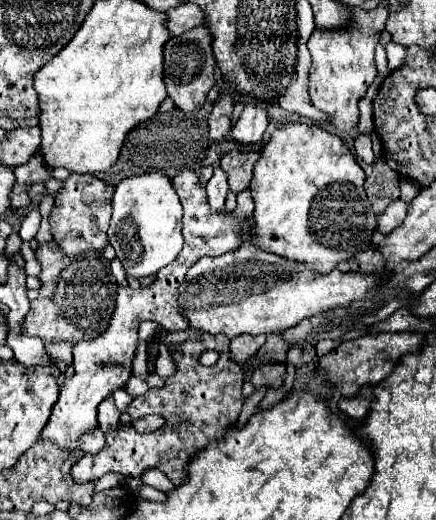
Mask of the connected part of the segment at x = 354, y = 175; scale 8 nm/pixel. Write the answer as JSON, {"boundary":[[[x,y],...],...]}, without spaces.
{"boundary":[[[289,123],[277,131],[273,131],[269,143],[263,147],[257,163],[255,163],[255,169],[253,169],[253,179],[251,179],[251,197],[253,197],[253,203],[255,203],[255,213],[253,213],[253,219],[255,219],[255,239],[259,243],[259,247],[263,251],[269,251],[269,253],[275,253],[275,255],[281,255],[285,259],[293,259],[293,261],[305,261],[307,265],[311,265],[315,271],[319,273],[329,273],[339,261],[345,261],[345,259],[351,259],[355,257],[357,253],[365,251],[369,245],[371,245],[371,235],[377,227],[377,219],[375,215],[371,213],[371,207],[369,207],[369,199],[363,191],[363,183],[365,183],[365,171],[361,169],[361,165],[357,163],[355,155],[351,153],[351,149],[343,143],[343,139],[335,133],[329,133],[325,129],[321,129],[319,125],[315,123]]]}

